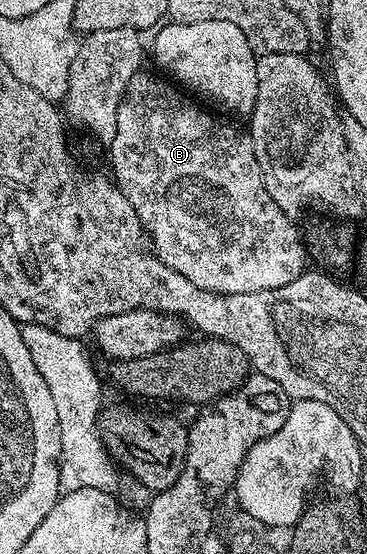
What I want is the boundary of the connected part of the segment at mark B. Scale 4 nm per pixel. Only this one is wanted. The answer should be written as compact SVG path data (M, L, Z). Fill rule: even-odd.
M141 69L134 73L134 77L130 77L122 101L118 105L118 125L114 129L114 141L110 145L110 151L112 151L111 176L126 197L126 201L130 201L130 205L134 205L134 213L138 213L140 224L144 227L152 250L160 256L160 260L167 267L174 269L182 277L186 277L186 281L194 281L194 285L198 285L198 289L206 289L219 295L258 293L262 289L282 289L282 285L295 284L296 278L304 271L304 262L309 262L310 255L306 250L306 243L302 235L300 239L299 233L296 232L297 224L285 211L278 209L278 205L274 203L274 197L270 197L270 193L266 191L262 169L258 165L258 157L254 153L251 134L247 130L239 131L238 128L231 127L230 124L223 123L220 119L215 119L211 115L211 113L213 114L211 110L205 109L195 98L185 94L175 82L169 81L159 74L156 75L151 75L147 69Z

